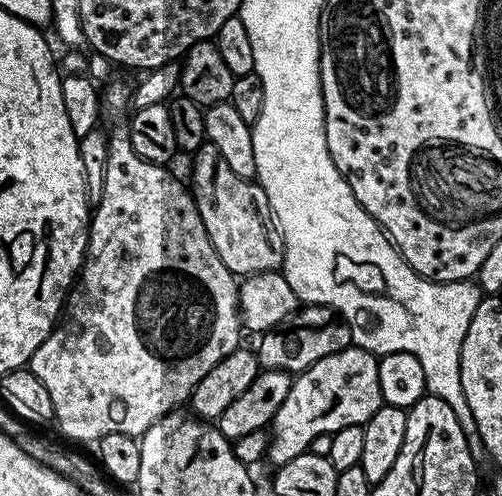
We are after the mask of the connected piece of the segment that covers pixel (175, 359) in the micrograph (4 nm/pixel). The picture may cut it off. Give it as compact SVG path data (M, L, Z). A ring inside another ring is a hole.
M111 82L106 87L105 85L101 90L101 110L111 122L115 122L109 129L107 134L107 143L109 144L109 156L107 157L107 167L105 168L105 184L103 185L103 191L101 192L101 200L94 203L93 213L89 223L89 233L87 235L87 254L83 257L83 266L79 269L78 275L75 279L74 286L71 287L67 301L63 304L63 309L59 315L59 320L51 330L51 335L44 340L41 344L41 348L37 348L37 352L33 352L31 361L29 363L29 369L35 373L37 380L41 380L41 384L45 384L45 388L49 388L49 397L53 400L53 412L55 413L54 425L59 426L59 430L67 438L72 438L75 442L91 442L91 444L98 443L99 439L109 436L110 434L124 434L130 438L139 438L142 436L149 427L153 424L157 424L157 420L161 420L161 416L171 413L172 410L182 407L184 403L188 401L193 392L193 388L197 388L197 384L201 384L201 379L207 375L214 366L221 364L221 360L225 360L225 356L229 356L229 352L240 349L241 342L239 342L239 330L241 331L241 319L239 317L239 287L237 285L236 275L229 272L229 268L225 268L225 264L221 264L221 256L217 256L217 252L213 248L213 244L209 240L209 236L205 232L205 224L201 220L201 212L197 208L195 203L194 193L186 185L183 186L170 174L170 169L167 166L159 166L155 162L145 160L141 156L137 156L137 152L133 148L133 140L131 139L131 128L126 121L124 121L125 115L128 113L129 107L133 102L133 90L130 85L126 86L123 82Z

